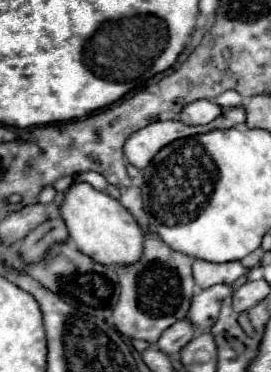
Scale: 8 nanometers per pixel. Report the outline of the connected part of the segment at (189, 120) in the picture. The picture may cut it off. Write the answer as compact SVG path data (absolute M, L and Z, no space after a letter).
M195 100L181 110L179 122L183 122L183 124L209 124L219 114L221 114L221 108L217 104L213 104L209 100Z

